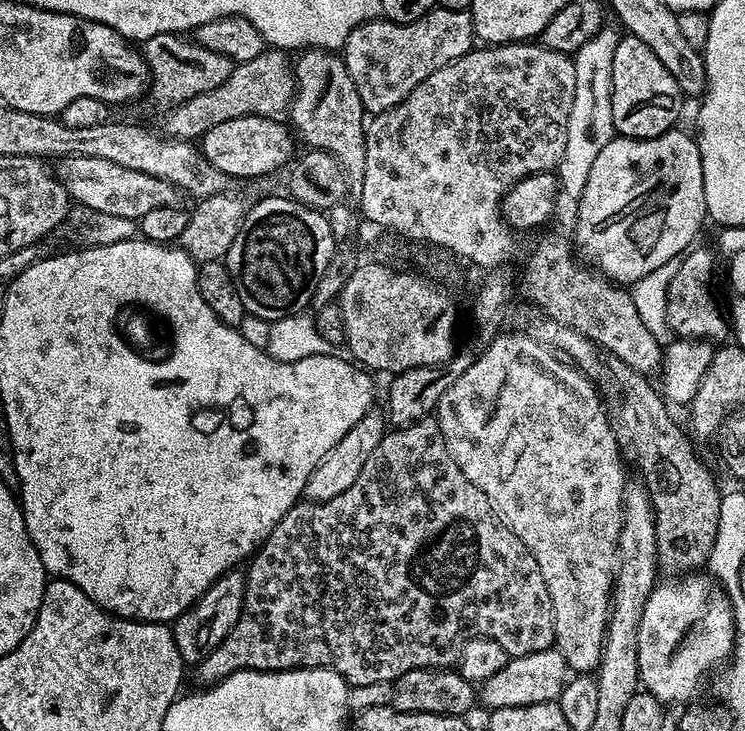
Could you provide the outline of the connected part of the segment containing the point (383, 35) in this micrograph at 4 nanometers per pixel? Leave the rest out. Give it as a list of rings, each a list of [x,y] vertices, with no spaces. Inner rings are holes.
[[[437,6],[412,23],[398,24],[377,18],[360,24],[347,36],[347,42],[342,49],[342,59],[349,70],[365,111],[376,115],[394,107],[398,102],[404,101],[410,91],[418,86],[418,83],[428,78],[435,70],[441,69],[442,66],[456,61],[471,51],[475,42],[476,35],[473,30],[471,11],[467,9],[450,10]]]

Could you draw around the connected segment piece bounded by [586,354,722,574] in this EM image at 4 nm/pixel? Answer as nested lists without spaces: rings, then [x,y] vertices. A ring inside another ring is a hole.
[[[608,354],[603,360],[596,363],[589,363],[586,368],[586,375],[593,384],[596,385],[597,393],[602,397],[602,403],[607,411],[608,418],[612,422],[612,428],[616,431],[616,443],[620,446],[621,453],[626,454],[636,463],[636,468],[640,471],[639,479],[642,481],[644,488],[648,491],[648,496],[652,500],[652,513],[654,514],[654,522],[656,523],[656,563],[661,569],[664,568],[668,574],[687,574],[703,569],[707,565],[710,558],[710,550],[714,546],[714,538],[718,530],[718,510],[720,509],[720,498],[722,495],[721,489],[716,489],[716,480],[712,477],[712,472],[692,453],[692,444],[684,437],[684,432],[668,417],[669,407],[662,399],[661,393],[654,387],[647,375],[642,372],[635,372],[630,366],[626,366],[626,362],[622,362],[622,358]]]

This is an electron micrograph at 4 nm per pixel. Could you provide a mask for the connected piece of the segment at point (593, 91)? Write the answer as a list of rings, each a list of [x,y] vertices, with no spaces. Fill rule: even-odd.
[[[601,27],[592,39],[587,40],[574,53],[574,106],[570,106],[566,150],[558,169],[560,191],[565,197],[568,195],[572,202],[579,201],[582,190],[586,186],[586,178],[590,178],[590,166],[594,166],[594,158],[598,158],[598,154],[602,154],[604,147],[614,138],[612,67],[614,50],[621,33],[613,28]]]

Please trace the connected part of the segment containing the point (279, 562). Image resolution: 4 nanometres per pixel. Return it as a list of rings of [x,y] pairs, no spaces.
[[[425,418],[415,420],[404,428],[393,427],[385,431],[382,442],[378,442],[378,446],[374,446],[374,454],[366,458],[366,466],[362,466],[362,474],[358,474],[356,484],[350,486],[350,490],[338,494],[338,498],[298,502],[276,523],[274,530],[264,539],[247,565],[244,605],[238,622],[230,634],[222,638],[220,645],[210,650],[210,654],[206,654],[206,658],[195,665],[194,672],[200,686],[211,686],[220,680],[227,680],[230,674],[245,670],[287,672],[294,668],[328,668],[331,672],[337,672],[351,687],[370,686],[371,683],[387,684],[410,670],[451,665],[451,660],[453,663],[458,656],[458,642],[467,636],[494,638],[494,642],[498,642],[498,646],[502,646],[510,658],[553,647],[556,643],[556,627],[552,617],[550,590],[546,590],[546,578],[542,578],[542,570],[538,570],[534,558],[525,550],[524,543],[501,520],[490,498],[486,498],[486,494],[478,490],[478,486],[474,486],[474,482],[470,482],[470,478],[466,478],[466,474],[462,474],[462,470],[452,461],[439,424],[435,419]]]

